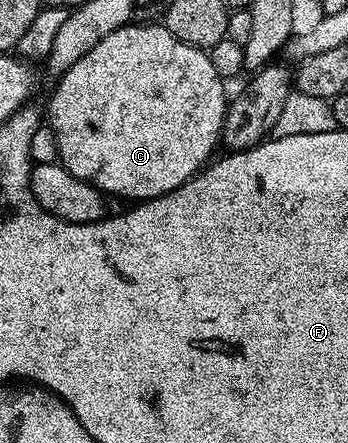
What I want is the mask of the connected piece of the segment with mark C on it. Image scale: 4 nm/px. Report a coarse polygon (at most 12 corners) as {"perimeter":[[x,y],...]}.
{"perimeter":[[163,24],[63,71],[59,163],[162,196],[221,145],[225,79]]}

